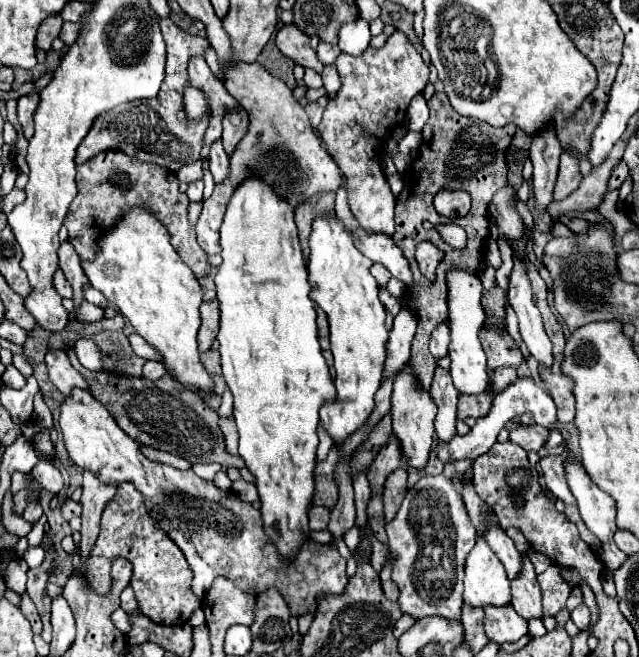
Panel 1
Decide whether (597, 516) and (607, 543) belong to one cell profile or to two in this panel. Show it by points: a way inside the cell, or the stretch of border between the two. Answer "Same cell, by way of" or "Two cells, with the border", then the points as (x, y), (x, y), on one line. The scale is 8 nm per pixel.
Same cell, by way of (603, 530)

